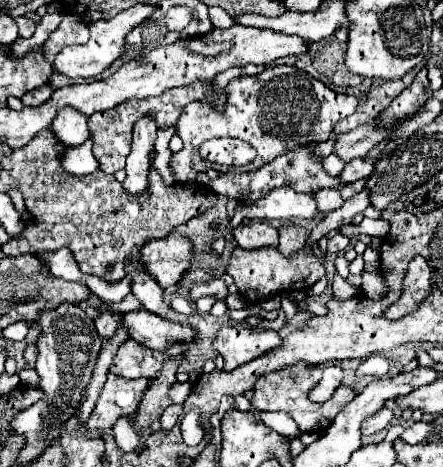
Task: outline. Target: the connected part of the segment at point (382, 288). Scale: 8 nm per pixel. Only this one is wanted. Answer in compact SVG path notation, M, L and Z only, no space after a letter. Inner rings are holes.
M363 271L362 274L362 293L366 297L372 297L374 301L380 301L386 293L388 293L388 285L386 279L382 275L382 271ZM372 283L372 285L370 285Z

